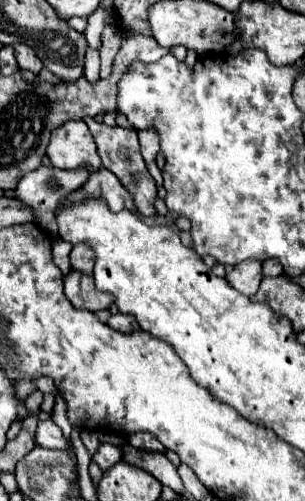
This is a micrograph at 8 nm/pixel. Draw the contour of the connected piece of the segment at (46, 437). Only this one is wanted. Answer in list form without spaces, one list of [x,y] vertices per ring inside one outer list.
[[[41,421],[37,425],[37,433],[35,433],[35,441],[41,445],[41,447],[47,447],[47,449],[69,449],[69,439],[65,439],[65,435],[61,433],[61,429],[51,421]]]

